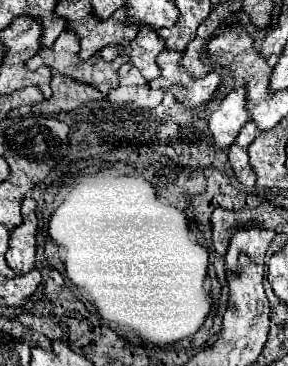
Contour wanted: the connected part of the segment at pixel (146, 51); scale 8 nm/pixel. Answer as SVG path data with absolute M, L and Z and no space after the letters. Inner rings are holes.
M143 26L141 32L137 34L137 38L131 40L123 48L125 48L125 52L119 52L119 54L127 54L131 58L131 62L141 70L143 78L153 80L161 74L161 68L157 66L155 58L159 52L165 50L165 42L159 38L155 28Z

